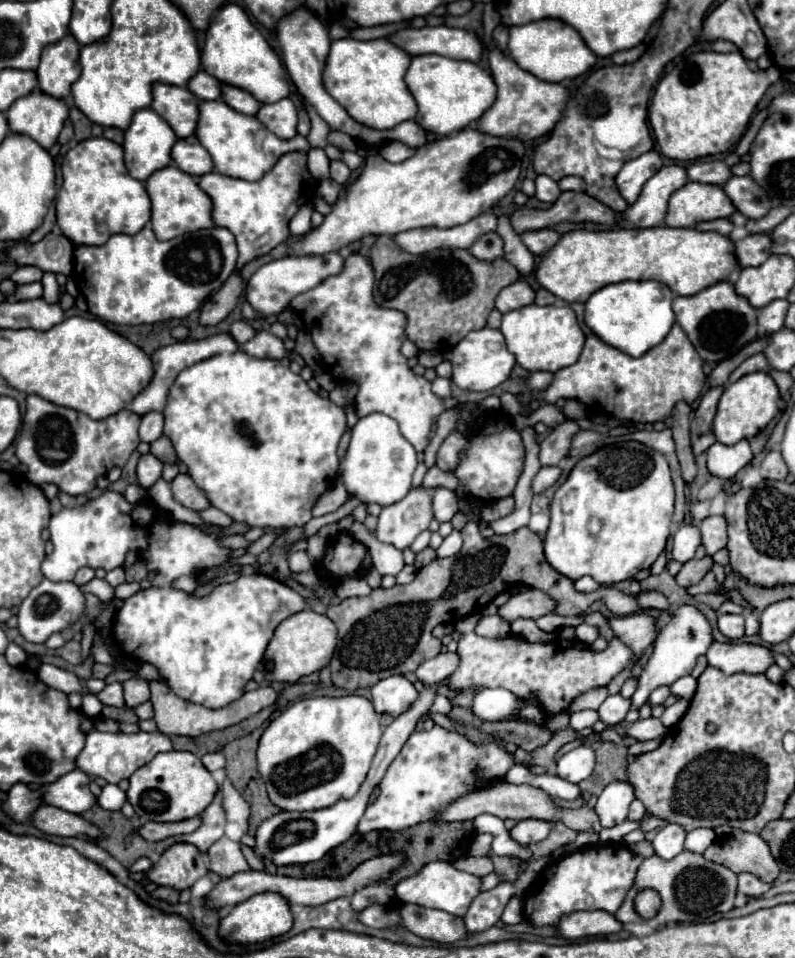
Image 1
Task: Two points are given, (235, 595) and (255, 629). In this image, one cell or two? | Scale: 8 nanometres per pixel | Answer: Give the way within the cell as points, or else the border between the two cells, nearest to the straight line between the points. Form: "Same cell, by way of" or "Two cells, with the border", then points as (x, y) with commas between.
Same cell, by way of (237, 618)

